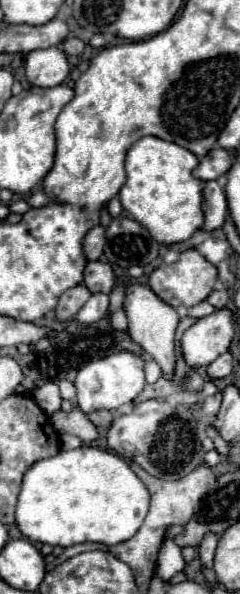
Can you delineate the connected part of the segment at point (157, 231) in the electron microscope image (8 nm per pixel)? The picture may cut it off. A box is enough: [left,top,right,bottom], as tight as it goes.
[120,136,204,244]

